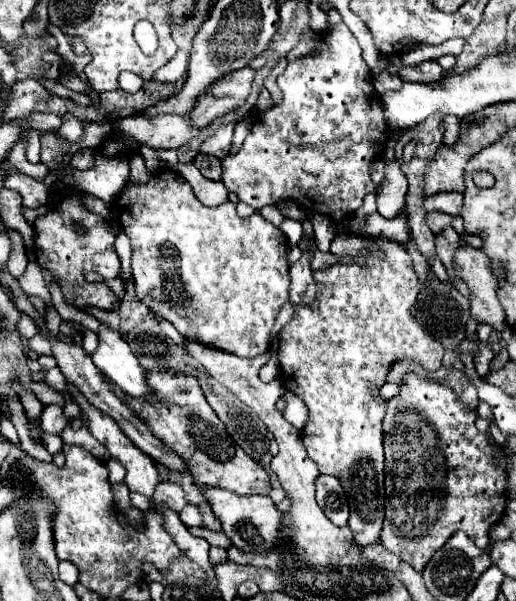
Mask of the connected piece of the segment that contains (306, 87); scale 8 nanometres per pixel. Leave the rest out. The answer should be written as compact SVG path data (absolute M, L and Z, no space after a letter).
M343 22L337 24L331 32L321 36L317 52L289 62L287 70L277 78L277 86L283 94L281 104L263 112L251 124L249 136L241 144L239 152L223 160L223 184L229 192L235 192L241 202L251 204L255 210L281 200L293 200L298 204L305 204L308 200L308 204L330 206L327 217L333 223L340 223L349 212L355 212L363 204L363 198L369 192L377 190L371 182L369 168L371 162L381 156L381 148L389 132L383 120L379 94L371 84L371 70L361 56L357 38Z

